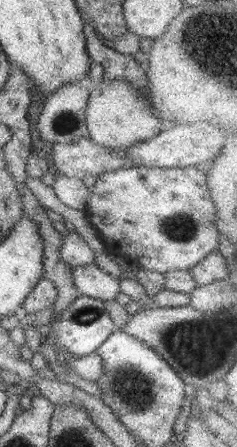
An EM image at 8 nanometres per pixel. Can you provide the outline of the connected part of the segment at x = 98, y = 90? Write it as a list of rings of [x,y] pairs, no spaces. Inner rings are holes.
[[[124,79],[100,81],[90,85],[86,99],[85,125],[90,140],[111,150],[124,149],[128,145],[152,139],[163,128],[162,121],[153,115],[146,97]]]

